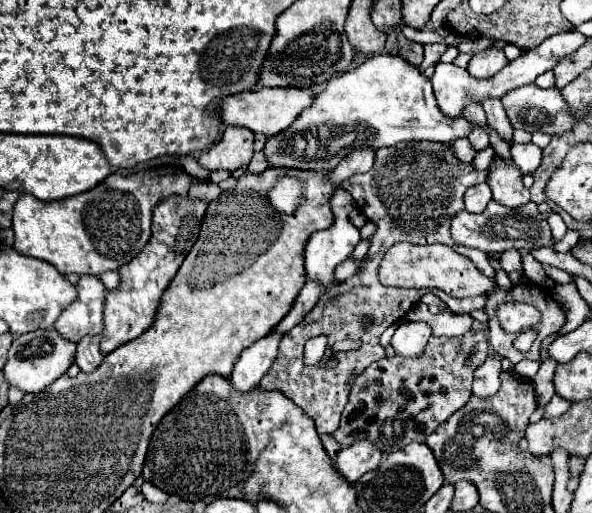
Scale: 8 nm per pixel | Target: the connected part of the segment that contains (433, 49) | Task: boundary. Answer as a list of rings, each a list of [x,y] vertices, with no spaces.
[[[425,44],[425,60],[423,60],[423,64],[421,64],[419,68],[425,70],[425,68],[437,64],[439,58],[441,58],[441,54],[443,54],[445,50],[447,50],[445,44]]]

